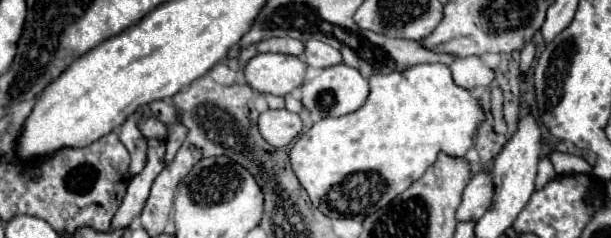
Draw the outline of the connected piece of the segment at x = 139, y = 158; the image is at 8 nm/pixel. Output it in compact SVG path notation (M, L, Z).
M136 111L132 117L126 119L126 123L120 127L118 137L120 141L126 145L132 163L130 163L130 177L136 177L144 165L146 165L146 151L148 151L148 141L144 139L144 135L138 129L138 119L140 119L140 111Z

